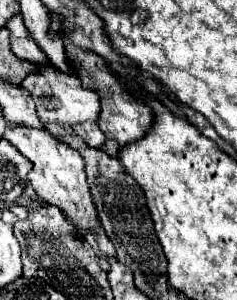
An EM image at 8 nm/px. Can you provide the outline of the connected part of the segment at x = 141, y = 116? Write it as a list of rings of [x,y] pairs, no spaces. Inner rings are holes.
[[[67,43],[67,61],[69,61],[71,71],[75,71],[75,75],[81,79],[83,87],[95,91],[101,97],[101,111],[99,111],[97,125],[105,133],[107,139],[115,139],[119,145],[125,145],[125,143],[141,139],[147,133],[147,129],[153,123],[151,109],[143,101],[133,97],[121,85],[121,81],[117,81],[117,77],[113,73],[109,73],[109,69],[103,65],[103,59],[97,53],[77,47],[73,43]]]

